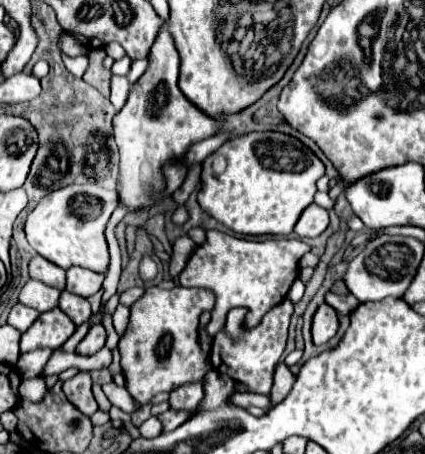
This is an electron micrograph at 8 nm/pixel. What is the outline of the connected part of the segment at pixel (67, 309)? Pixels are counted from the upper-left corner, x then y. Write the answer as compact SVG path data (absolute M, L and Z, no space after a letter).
M67 290L61 292L61 300L59 300L59 308L75 322L75 326L81 326L83 322L87 322L91 318L91 306L85 298L71 294Z

